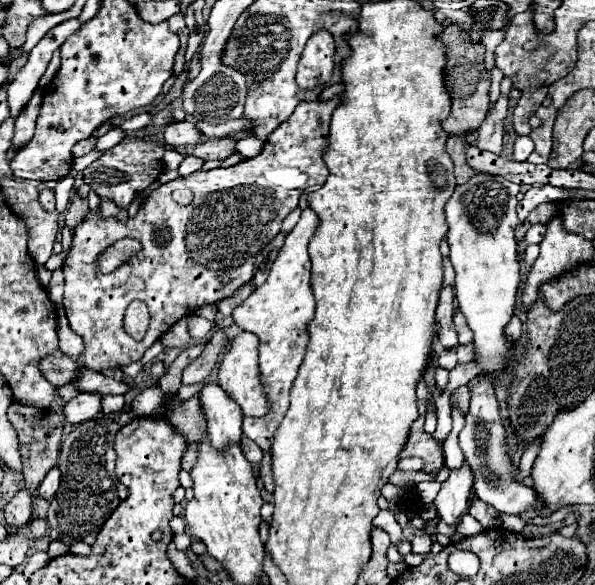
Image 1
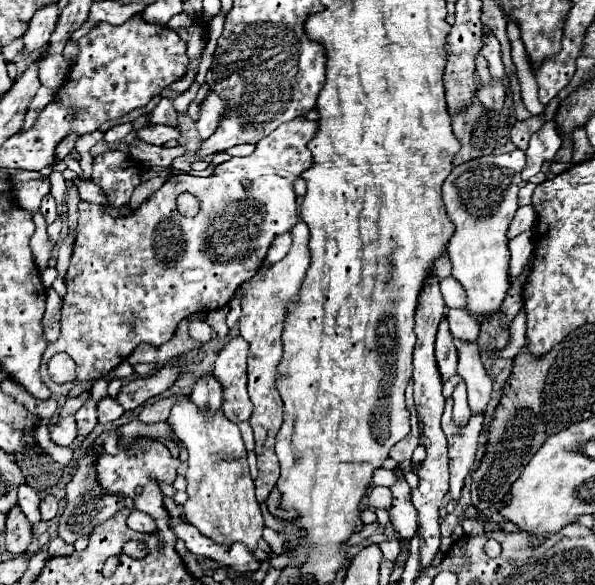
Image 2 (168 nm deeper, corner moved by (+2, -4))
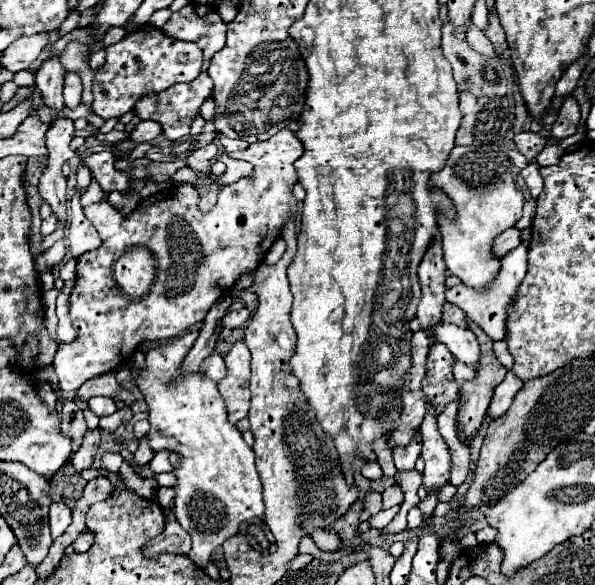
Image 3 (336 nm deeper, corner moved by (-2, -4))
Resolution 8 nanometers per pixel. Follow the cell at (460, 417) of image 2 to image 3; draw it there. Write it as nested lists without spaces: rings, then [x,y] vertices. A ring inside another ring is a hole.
[[[453,360],[453,376],[455,376],[455,380],[461,384],[463,380],[469,380],[471,376],[475,374],[475,370],[473,370],[473,366],[469,366],[469,364],[465,364],[465,362],[461,362],[461,360]]]

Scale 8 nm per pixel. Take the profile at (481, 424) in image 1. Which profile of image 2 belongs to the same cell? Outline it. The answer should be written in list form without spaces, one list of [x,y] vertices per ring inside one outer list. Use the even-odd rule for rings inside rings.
[[[455,340],[459,352],[459,374],[467,384],[467,400],[471,414],[485,412],[491,398],[491,378],[483,368],[479,348],[475,342]]]

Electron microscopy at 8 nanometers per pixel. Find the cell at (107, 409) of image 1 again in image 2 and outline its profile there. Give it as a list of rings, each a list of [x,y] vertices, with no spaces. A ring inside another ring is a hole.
[[[103,398],[99,404],[97,404],[97,414],[99,414],[99,424],[109,424],[109,422],[115,422],[125,410],[121,408],[121,404],[113,398]]]

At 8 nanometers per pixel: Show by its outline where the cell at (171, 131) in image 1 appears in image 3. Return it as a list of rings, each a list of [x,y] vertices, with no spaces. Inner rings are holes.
[[[143,120],[129,132],[129,140],[133,140],[133,142],[151,142],[159,134],[161,134],[159,124],[155,124],[153,120]]]

